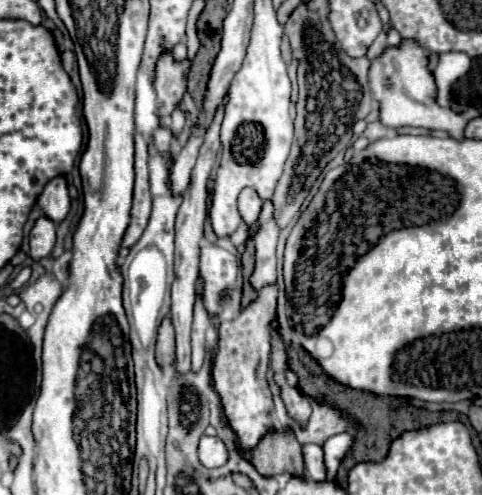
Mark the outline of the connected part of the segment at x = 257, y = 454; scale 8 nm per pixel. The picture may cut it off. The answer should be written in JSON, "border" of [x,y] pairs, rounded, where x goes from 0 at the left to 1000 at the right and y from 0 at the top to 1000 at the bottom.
{"border":[[[564,867],[564,875],[552,875],[539,887],[539,899],[519,911],[519,931],[544,960],[593,952],[606,960],[627,960],[631,947],[627,903],[606,867]]]}

